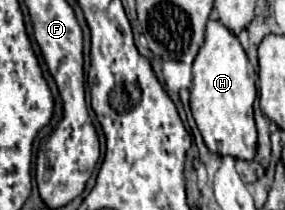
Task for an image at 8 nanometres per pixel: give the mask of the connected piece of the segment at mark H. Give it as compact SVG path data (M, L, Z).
M209 20L205 28L205 42L193 62L191 112L197 128L211 152L227 152L233 158L251 160L255 156L257 132L253 120L253 102L257 96L255 70L239 44L237 36L219 20Z

